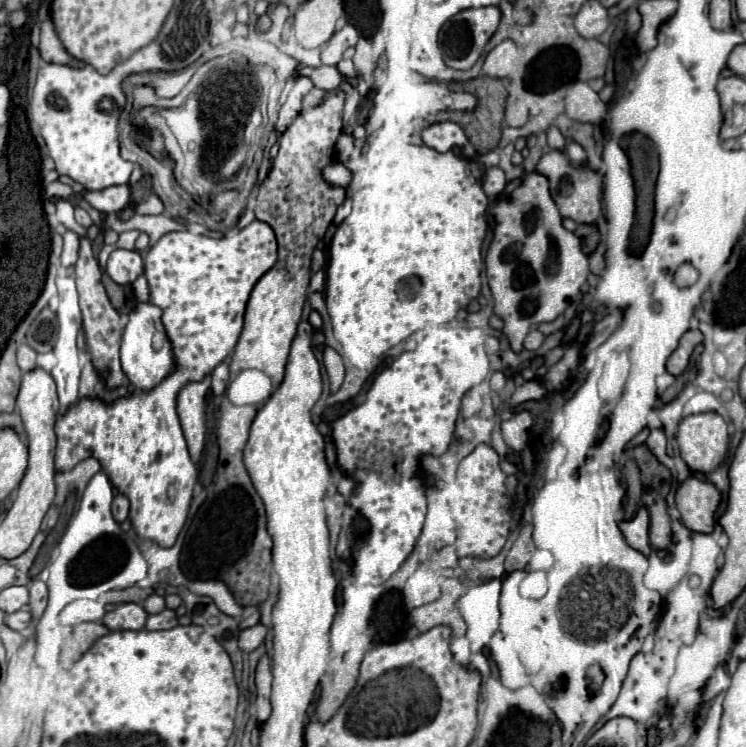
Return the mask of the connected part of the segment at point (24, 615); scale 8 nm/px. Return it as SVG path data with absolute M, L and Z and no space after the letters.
M18 610L18 612L12 612L12 614L6 614L6 624L12 630L22 632L32 624L32 614L30 614L30 610Z

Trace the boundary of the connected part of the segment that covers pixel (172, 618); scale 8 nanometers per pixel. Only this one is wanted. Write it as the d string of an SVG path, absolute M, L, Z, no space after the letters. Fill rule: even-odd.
M162 610L160 614L152 614L148 616L146 620L146 630L168 630L168 628L174 628L178 626L178 620L176 620L176 614L172 610Z

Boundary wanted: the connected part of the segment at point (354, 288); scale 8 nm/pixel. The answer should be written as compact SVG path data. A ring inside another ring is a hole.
M396 144L388 148L388 152L382 154L378 166L374 166L370 178L364 182L364 188L360 188L352 196L352 212L350 216L338 226L332 244L330 244L330 260L326 270L326 310L330 314L334 338L338 342L338 352L346 360L346 364L354 366L358 372L368 372L364 368L372 368L378 364L378 358L386 354L392 346L406 340L416 330L422 330L426 326L440 326L448 324L456 318L460 308L466 308L470 300L474 300L480 294L480 270L482 270L482 238L486 236L486 214L488 210L488 198L482 190L482 182L474 178L468 172L468 162L458 158L454 152L436 152L428 146L414 146L414 144Z

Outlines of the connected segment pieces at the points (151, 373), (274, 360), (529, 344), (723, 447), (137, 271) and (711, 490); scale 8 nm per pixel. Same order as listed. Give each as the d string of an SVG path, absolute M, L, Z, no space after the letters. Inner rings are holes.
M136 304L136 308L130 312L130 322L124 328L124 336L122 336L122 346L120 346L120 362L122 362L122 370L126 374L126 378L134 384L134 388L138 390L152 390L154 386L158 386L172 370L174 370L174 354L172 354L172 346L166 340L164 346L160 350L152 348L152 338L158 330L162 330L162 322L160 322L162 310L158 306L152 304Z
M334 92L308 114L300 114L282 134L280 150L268 178L256 186L254 212L258 220L274 228L278 238L278 260L250 294L244 328L230 360L230 378L248 368L262 370L276 386L284 378L286 358L306 300L312 252L334 220L336 208L346 198L344 188L332 188L322 178L322 168L334 160L334 146L342 130L342 108L344 94Z
M532 328L524 340L524 348L540 348L542 342L544 342L544 334L540 330Z
M716 412L686 416L678 426L676 442L688 468L708 474L720 466L728 450L728 426Z
M114 250L106 264L106 274L120 286L132 284L144 272L142 258L136 252Z
M696 476L686 478L676 490L676 508L686 528L694 532L712 532L714 512L720 504L720 492L714 484L698 480Z

